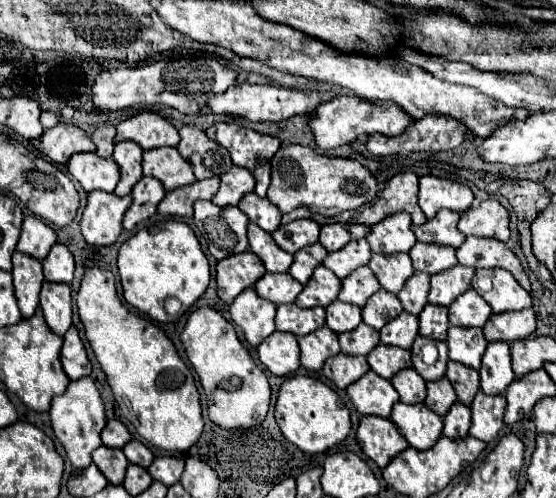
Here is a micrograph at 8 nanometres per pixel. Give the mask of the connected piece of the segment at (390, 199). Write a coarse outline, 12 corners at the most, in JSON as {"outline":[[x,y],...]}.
{"outline":[[393,176],[355,222],[373,226],[407,212],[413,224],[427,218],[417,204],[419,178]]}

